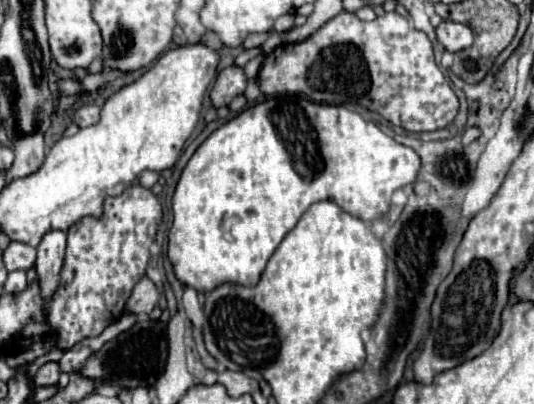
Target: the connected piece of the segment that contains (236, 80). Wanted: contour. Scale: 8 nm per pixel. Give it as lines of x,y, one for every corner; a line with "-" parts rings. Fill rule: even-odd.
229,66
223,68
211,88
211,104
215,108
227,106
235,96
239,96
247,86
247,76
243,72
243,68
239,66

